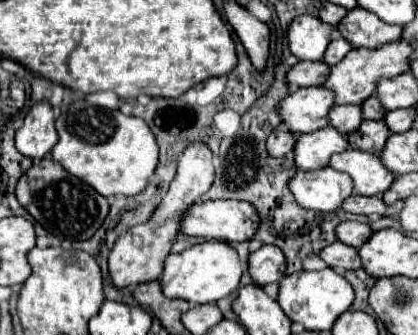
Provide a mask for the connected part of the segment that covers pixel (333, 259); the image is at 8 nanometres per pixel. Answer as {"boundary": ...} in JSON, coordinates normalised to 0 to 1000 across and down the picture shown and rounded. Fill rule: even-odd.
{"boundary":[[[799,722],[780,740],[770,740],[770,752],[761,758],[789,800],[823,800],[823,806],[852,806],[866,800],[856,746],[842,734],[828,734],[818,722]]]}

